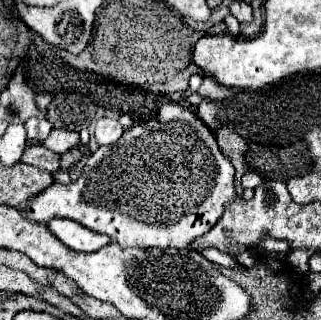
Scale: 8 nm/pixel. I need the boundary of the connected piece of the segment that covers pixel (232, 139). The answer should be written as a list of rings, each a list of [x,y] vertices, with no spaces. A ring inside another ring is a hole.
[[[220,127],[218,129],[218,145],[224,151],[224,155],[228,155],[228,159],[232,161],[234,169],[236,169],[236,191],[238,195],[242,193],[242,185],[240,185],[240,175],[244,175],[248,171],[248,165],[244,161],[244,153],[248,149],[246,141],[242,137],[238,137],[236,133],[232,133],[228,127]]]

